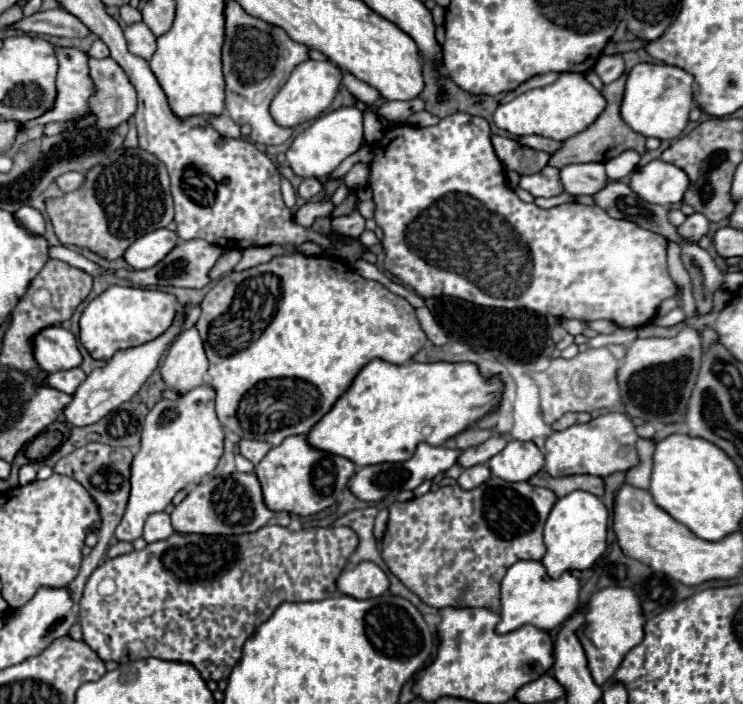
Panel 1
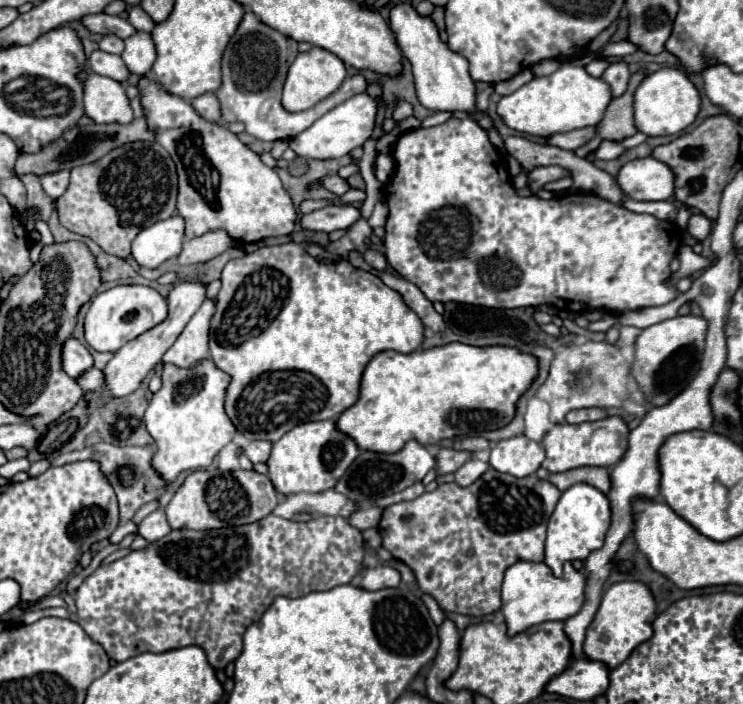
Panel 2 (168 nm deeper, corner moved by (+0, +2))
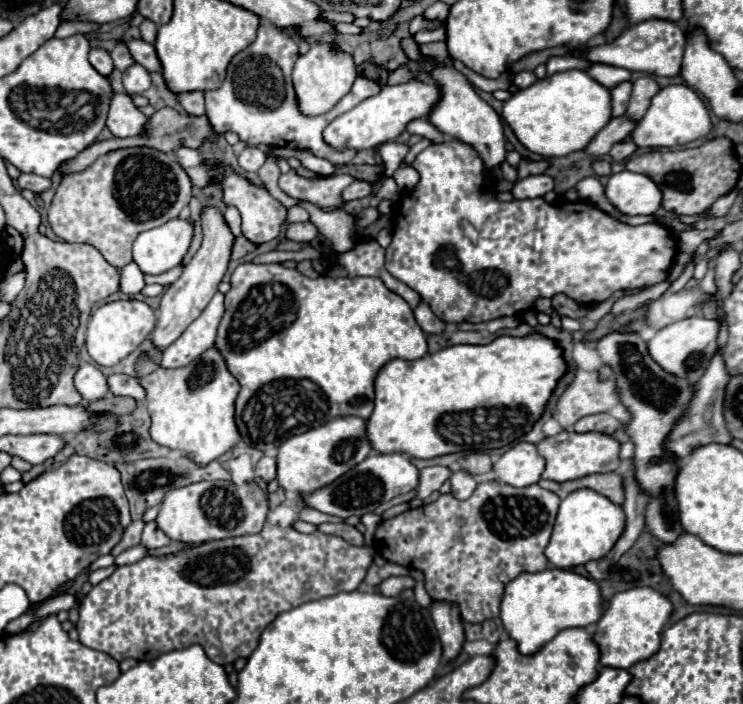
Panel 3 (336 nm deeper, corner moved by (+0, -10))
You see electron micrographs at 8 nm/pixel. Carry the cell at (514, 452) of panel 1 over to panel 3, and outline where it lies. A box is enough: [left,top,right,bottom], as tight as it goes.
[492,442,544,488]

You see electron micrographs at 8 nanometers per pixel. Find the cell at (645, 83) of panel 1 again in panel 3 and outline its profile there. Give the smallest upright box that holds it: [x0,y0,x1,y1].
[632,84,712,148]

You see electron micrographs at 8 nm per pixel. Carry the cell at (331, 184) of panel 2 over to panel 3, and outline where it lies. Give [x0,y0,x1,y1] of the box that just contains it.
[342,180,372,202]

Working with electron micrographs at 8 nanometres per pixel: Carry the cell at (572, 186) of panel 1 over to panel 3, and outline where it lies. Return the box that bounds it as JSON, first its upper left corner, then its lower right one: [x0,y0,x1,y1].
[512,174,554,200]

